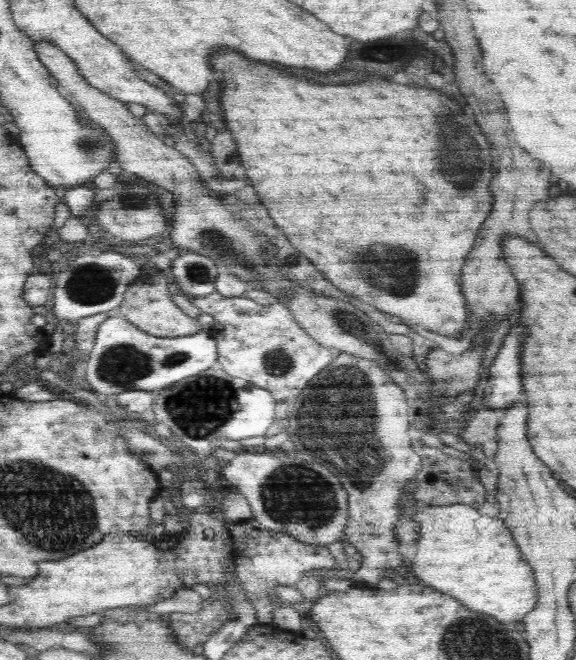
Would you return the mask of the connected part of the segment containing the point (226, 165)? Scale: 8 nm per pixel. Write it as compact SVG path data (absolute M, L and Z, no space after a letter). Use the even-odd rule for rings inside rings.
M220 131L211 141L211 154L221 174L221 178L247 181L246 174L242 174L242 163L238 160L238 150L232 132Z

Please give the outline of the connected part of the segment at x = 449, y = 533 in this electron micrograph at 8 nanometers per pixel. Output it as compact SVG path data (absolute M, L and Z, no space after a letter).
M446 504L444 506L424 506L413 520L420 524L420 538L416 541L418 550L412 561L414 578L428 587L450 595L474 612L488 614L503 622L514 625L523 620L538 603L536 578L528 562L522 558L514 538L502 519L482 515L478 509L467 504Z

